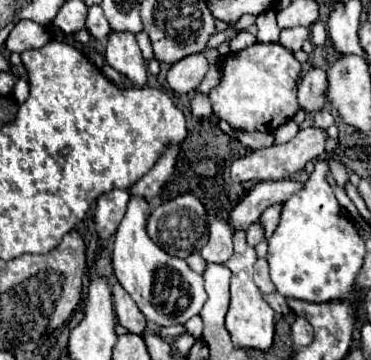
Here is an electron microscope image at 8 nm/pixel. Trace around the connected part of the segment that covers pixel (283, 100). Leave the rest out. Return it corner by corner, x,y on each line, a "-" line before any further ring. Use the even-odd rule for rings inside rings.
255,43
239,53
229,53
221,61
223,79
211,91
209,99
213,113
225,119
233,129
243,131
273,131
293,119
299,111
297,105
297,79
301,75
301,63
279,43

